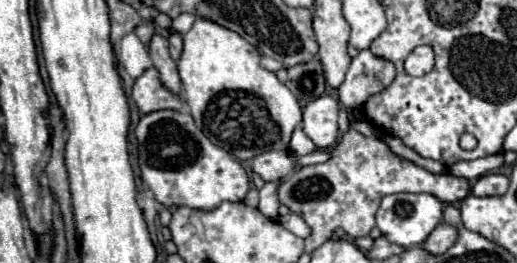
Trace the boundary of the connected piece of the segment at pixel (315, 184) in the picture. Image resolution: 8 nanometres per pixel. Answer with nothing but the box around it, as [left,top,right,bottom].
[278,127,470,247]

